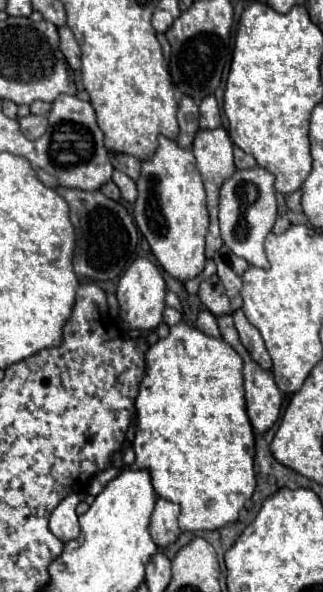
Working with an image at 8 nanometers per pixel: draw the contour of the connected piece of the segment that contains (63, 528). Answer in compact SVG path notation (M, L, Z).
M69 494L53 512L49 518L49 530L63 542L69 542L79 536L79 522L75 508L79 504L79 494Z

